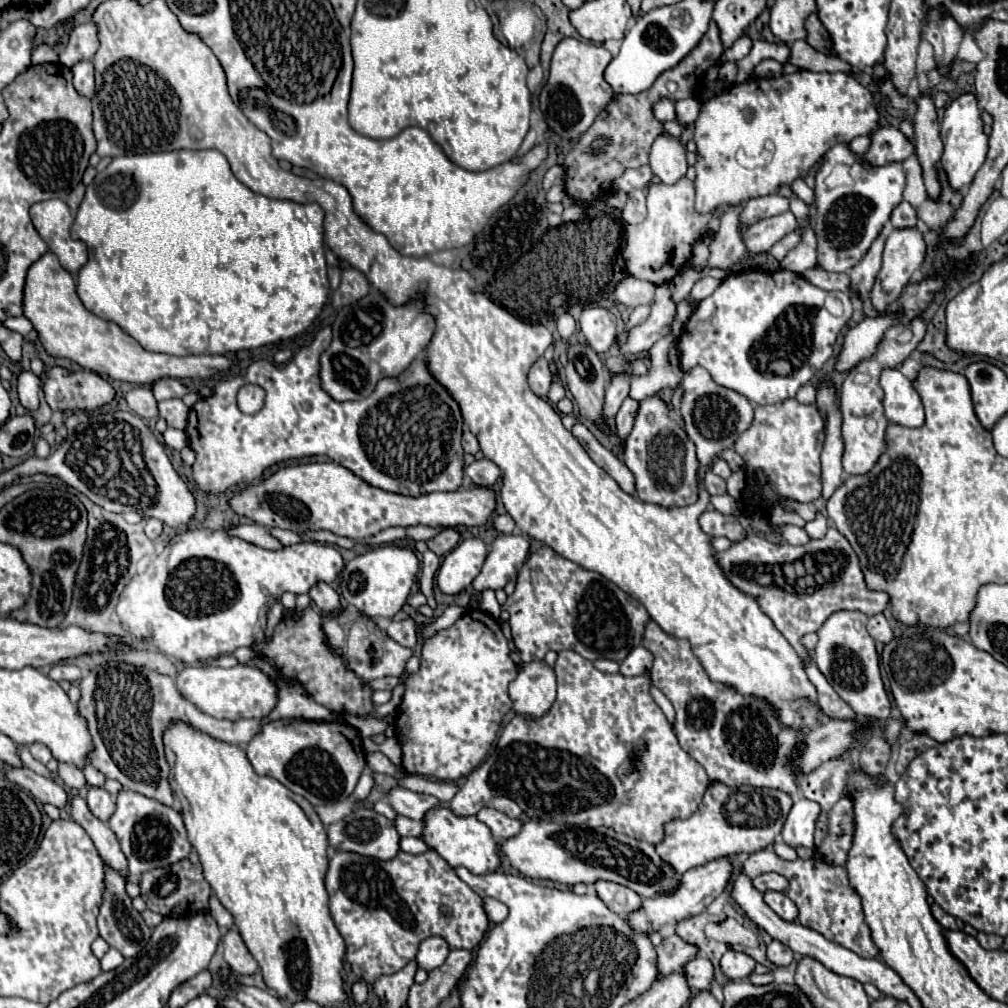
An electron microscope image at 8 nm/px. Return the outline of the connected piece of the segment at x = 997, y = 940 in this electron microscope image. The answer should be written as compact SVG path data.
M977 933L977 941L981 943L983 949L1001 949L1001 945L1003 945L1003 937L999 937L999 935Z

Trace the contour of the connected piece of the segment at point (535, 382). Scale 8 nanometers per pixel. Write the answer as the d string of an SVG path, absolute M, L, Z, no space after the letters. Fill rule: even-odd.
M539 357L531 369L529 369L529 387L535 395L539 395L541 399L547 399L547 391L549 391L549 385L551 385L551 371L547 367L547 361L543 357Z

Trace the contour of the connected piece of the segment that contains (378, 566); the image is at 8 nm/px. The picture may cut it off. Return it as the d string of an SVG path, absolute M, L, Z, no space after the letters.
M377 545L373 549L367 549L365 553L351 559L345 569L341 571L341 583L339 593L345 597L345 601L353 607L357 607L367 617L393 617L401 611L405 605L407 595L411 593L411 587L415 583L415 577L419 573L419 559L413 549L405 545Z

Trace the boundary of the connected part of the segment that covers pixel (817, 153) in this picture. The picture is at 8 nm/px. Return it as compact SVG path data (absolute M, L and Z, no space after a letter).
M797 71L793 75L781 75L775 79L751 77L745 83L737 83L729 91L711 97L703 105L703 111L699 111L699 119L695 119L695 207L699 213L709 213L719 205L735 205L753 197L777 193L779 185L789 185L797 177L805 177L815 161L825 155L835 143L853 141L859 135L871 135L877 125L879 111L875 97L867 87L845 73Z

